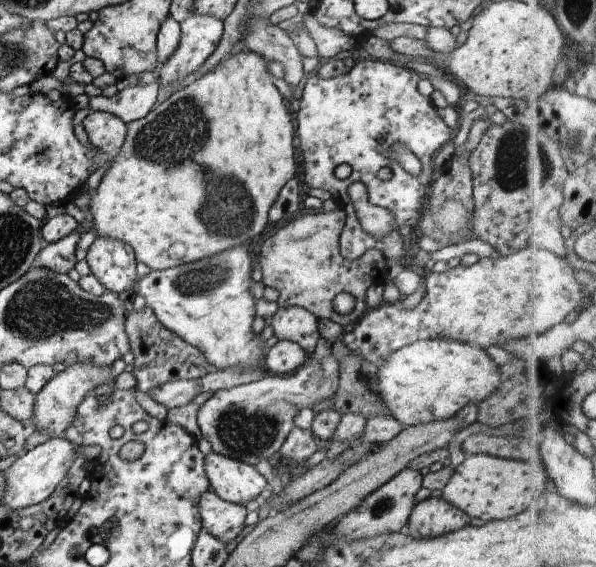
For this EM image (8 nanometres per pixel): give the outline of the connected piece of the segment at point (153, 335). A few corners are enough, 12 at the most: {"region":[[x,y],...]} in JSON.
{"region":[[146,305],[125,330],[146,394],[202,378],[210,366]]}

